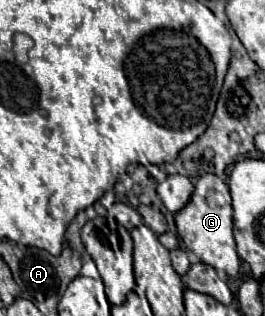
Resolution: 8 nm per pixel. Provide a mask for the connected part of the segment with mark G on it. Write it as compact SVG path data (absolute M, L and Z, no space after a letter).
M215 174L199 176L199 180L195 182L193 196L189 204L177 212L175 224L179 238L185 242L187 250L191 250L201 262L225 272L227 276L237 276L239 256L233 240L233 208L229 188L221 178L217 178Z

